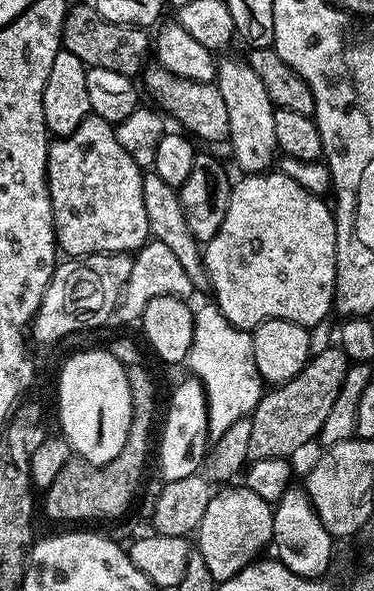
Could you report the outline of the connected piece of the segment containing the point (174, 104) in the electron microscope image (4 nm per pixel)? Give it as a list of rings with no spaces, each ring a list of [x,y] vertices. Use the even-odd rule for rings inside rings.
[[[158,64],[146,65],[143,70],[144,78],[145,86],[149,89],[150,96],[158,102],[156,105],[170,119],[173,117],[182,126],[178,127],[186,135],[192,136],[197,140],[202,138],[205,142],[224,143],[228,139],[229,121],[227,120],[227,103],[224,102],[223,96],[219,96],[219,88],[216,84],[180,78],[171,72],[167,72],[167,68],[163,68]]]

